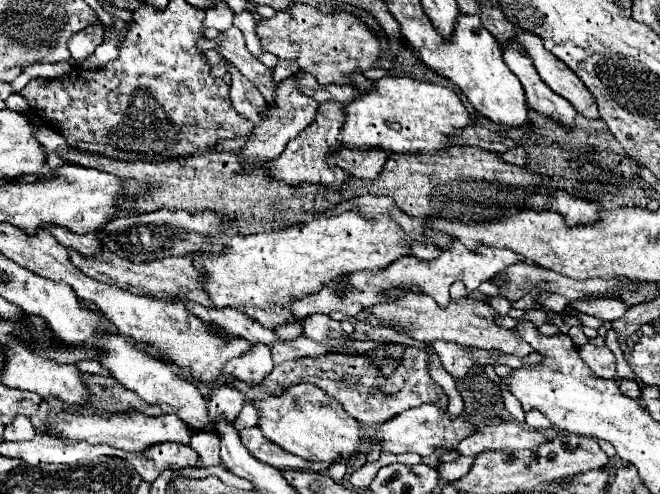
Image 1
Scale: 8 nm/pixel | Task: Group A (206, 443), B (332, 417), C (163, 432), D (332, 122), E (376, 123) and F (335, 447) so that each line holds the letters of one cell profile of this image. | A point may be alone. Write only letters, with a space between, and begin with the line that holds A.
A
B F
C
D
E

